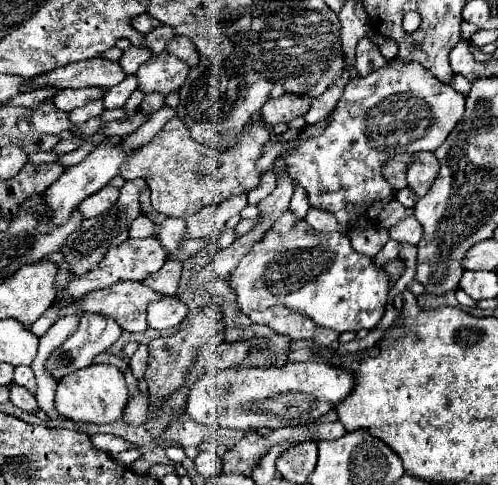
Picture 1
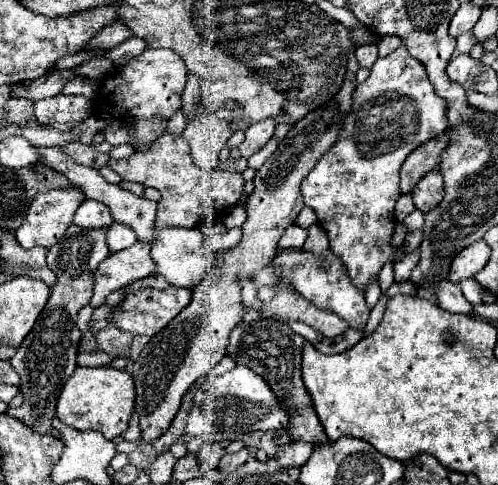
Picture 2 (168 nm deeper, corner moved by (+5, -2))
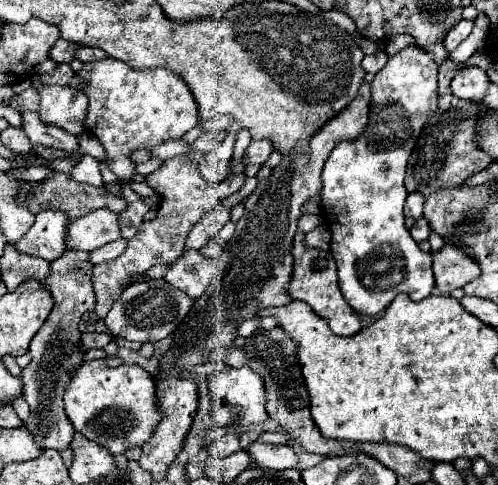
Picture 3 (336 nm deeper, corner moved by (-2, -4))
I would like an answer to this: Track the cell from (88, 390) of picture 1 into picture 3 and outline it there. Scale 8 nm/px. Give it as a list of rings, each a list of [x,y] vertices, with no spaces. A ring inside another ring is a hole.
[[[84,361],[64,393],[66,415],[72,427],[86,439],[112,449],[114,455],[120,455],[128,447],[144,445],[148,435],[152,435],[154,425],[160,421],[154,391],[152,375],[138,365],[108,367],[104,361]]]

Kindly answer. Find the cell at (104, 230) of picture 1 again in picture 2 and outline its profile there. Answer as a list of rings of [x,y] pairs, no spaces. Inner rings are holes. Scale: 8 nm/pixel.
[[[69,225],[67,233],[49,249],[47,265],[57,275],[57,281],[35,327],[29,331],[15,357],[11,359],[13,369],[21,377],[23,403],[21,407],[7,411],[9,417],[19,419],[39,435],[45,435],[53,429],[51,421],[55,417],[55,403],[61,393],[59,389],[67,383],[77,367],[77,349],[81,341],[81,331],[77,329],[77,313],[81,307],[89,305],[95,283],[93,273],[105,257],[109,257],[105,231],[89,231],[77,225]]]

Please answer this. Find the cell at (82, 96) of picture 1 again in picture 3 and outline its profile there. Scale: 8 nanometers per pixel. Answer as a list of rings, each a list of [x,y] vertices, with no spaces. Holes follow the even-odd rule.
[[[40,75],[32,77],[32,87],[40,95],[40,121],[56,125],[72,135],[84,133],[84,117],[88,113],[88,97],[82,91],[62,85],[42,85]]]

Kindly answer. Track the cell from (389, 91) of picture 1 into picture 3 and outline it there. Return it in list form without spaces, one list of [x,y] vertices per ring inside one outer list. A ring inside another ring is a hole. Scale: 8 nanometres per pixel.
[[[412,45],[402,49],[388,59],[384,69],[374,75],[370,95],[370,117],[364,133],[356,141],[342,141],[326,159],[322,171],[322,219],[332,233],[330,251],[338,265],[338,279],[344,299],[352,309],[376,315],[380,313],[398,293],[408,293],[410,299],[420,301],[434,289],[432,255],[424,253],[404,227],[404,203],[408,191],[404,189],[404,167],[410,151],[414,149],[424,125],[436,113],[438,107],[438,65],[430,53]]]

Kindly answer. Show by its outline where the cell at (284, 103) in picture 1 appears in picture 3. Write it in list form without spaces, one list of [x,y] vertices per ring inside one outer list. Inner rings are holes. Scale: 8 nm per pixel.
[[[262,139],[262,141],[252,141],[248,145],[248,149],[244,151],[244,163],[258,163],[262,165],[264,161],[268,161],[272,153],[272,141],[270,139]]]

